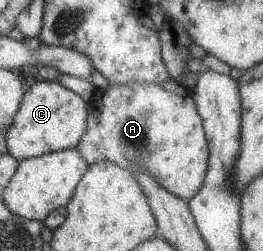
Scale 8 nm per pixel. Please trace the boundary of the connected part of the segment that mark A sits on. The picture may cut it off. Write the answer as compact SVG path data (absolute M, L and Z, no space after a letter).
M172 79L162 83L134 82L123 86L109 82L106 91L94 87L93 97L87 106L85 130L75 148L88 166L108 160L130 172L132 163L132 175L144 170L161 188L186 202L202 185L208 165L208 144L191 90Z

